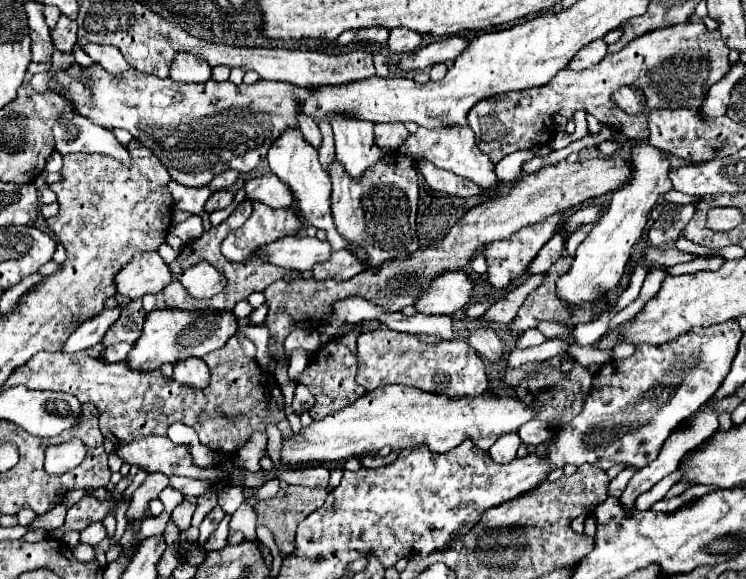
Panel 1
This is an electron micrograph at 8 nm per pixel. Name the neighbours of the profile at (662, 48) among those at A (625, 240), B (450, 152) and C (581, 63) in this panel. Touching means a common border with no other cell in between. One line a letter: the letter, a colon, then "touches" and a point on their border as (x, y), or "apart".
A: touches (639, 141)
B: touches (480, 148)
C: touches (589, 67)

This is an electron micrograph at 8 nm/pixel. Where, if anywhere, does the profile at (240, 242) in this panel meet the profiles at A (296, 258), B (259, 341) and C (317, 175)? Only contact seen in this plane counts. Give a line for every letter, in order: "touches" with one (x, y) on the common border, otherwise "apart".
A: touches (279, 238)
B: apart
C: touches (299, 214)

